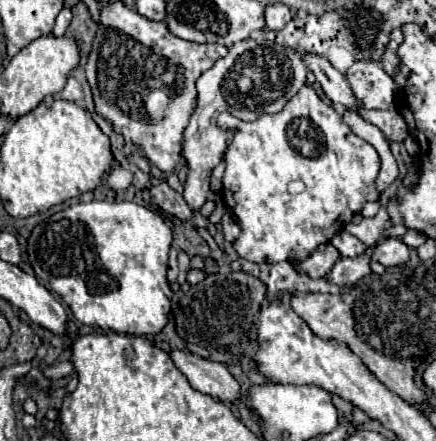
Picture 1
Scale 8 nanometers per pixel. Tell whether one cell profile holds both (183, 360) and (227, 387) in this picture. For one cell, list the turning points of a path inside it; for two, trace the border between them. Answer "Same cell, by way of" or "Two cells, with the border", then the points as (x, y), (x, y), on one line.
Same cell, by way of (196, 361), (226, 383)

